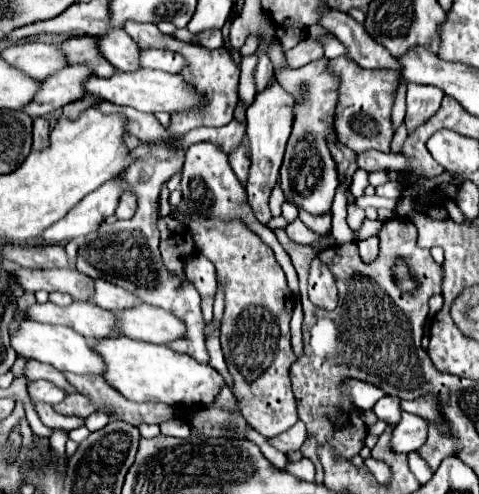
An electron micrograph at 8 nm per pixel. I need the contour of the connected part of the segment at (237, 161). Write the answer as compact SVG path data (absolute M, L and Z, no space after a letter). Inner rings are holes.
M244 146L236 148L236 150L230 154L230 166L232 166L236 178L240 180L240 184L244 186L246 180L248 180L248 170L250 170L250 160L248 160L248 156L246 156L246 152L244 152Z

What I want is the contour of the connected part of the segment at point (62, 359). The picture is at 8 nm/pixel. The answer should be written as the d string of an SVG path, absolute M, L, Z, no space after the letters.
M20 318L14 320L10 326L10 346L16 350L18 356L24 356L28 360L38 360L52 364L58 370L68 370L74 374L102 374L102 360L94 350L88 348L88 342L84 336L76 334L74 330L66 326L52 326L52 324L42 324L30 318Z

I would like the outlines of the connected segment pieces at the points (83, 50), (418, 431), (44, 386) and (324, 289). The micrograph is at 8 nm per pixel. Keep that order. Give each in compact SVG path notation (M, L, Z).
M80 36L80 38L70 38L64 40L60 44L60 50L68 62L68 66L74 64L82 64L86 66L92 74L96 76L108 76L114 74L116 70L98 54L98 50L94 50L94 42L90 42L90 38Z
M402 412L400 422L394 426L390 448L398 454L418 450L426 442L426 420L408 412Z
M38 380L38 382L30 382L28 384L28 396L34 402L62 402L66 398L66 394L54 386L48 380Z
M314 258L310 262L308 292L310 292L310 300L318 302L320 308L332 310L336 306L336 282L334 282L334 274L318 258Z

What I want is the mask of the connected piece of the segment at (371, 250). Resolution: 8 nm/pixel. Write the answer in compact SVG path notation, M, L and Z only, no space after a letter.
M376 236L366 238L366 240L358 240L356 244L358 244L358 250L360 250L362 260L372 262L378 256L378 238Z

